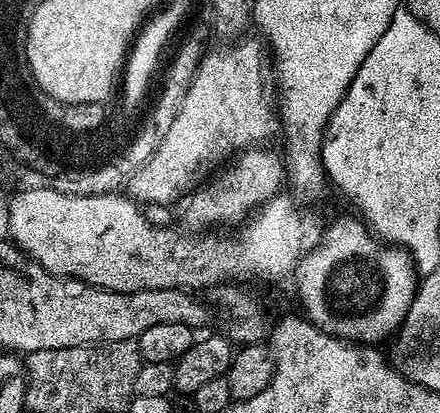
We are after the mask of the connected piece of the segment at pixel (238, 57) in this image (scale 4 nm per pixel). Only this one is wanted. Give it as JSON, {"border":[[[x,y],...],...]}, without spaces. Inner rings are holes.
{"border":[[[245,36],[240,39],[236,44],[221,44],[218,50],[210,49],[206,53],[198,66],[198,70],[194,74],[194,79],[191,80],[190,88],[187,89],[187,96],[184,97],[183,106],[176,116],[176,123],[169,129],[169,138],[167,144],[161,145],[158,158],[153,158],[153,163],[146,166],[142,174],[137,174],[136,179],[132,180],[127,187],[128,197],[132,198],[138,204],[150,202],[151,204],[167,204],[173,206],[180,203],[182,199],[193,193],[198,186],[202,185],[216,171],[218,168],[224,167],[234,156],[241,153],[243,150],[250,148],[260,147],[262,144],[269,144],[273,137],[278,137],[279,134],[279,106],[275,101],[275,86],[271,81],[271,58],[267,53],[266,47],[263,45],[260,37],[254,36],[249,38]]]}

